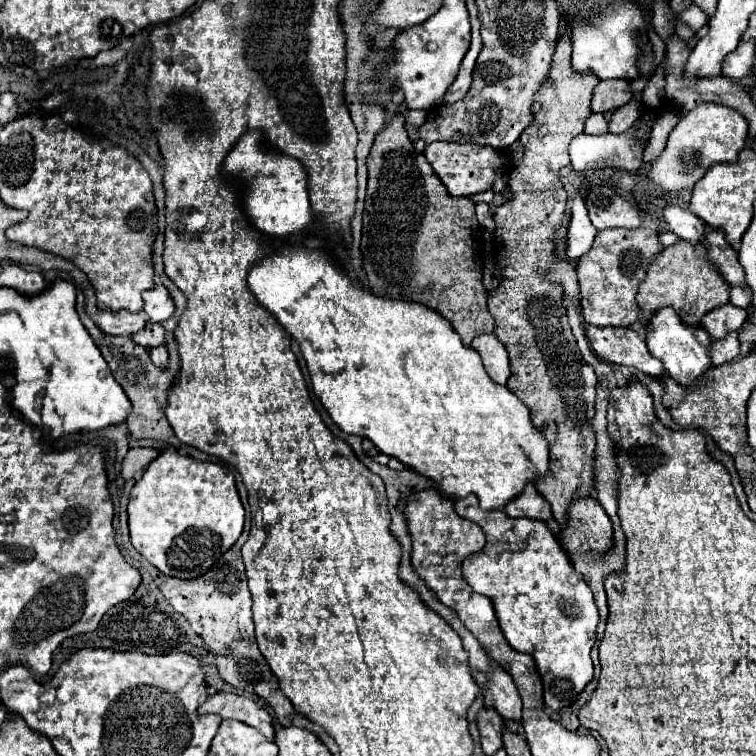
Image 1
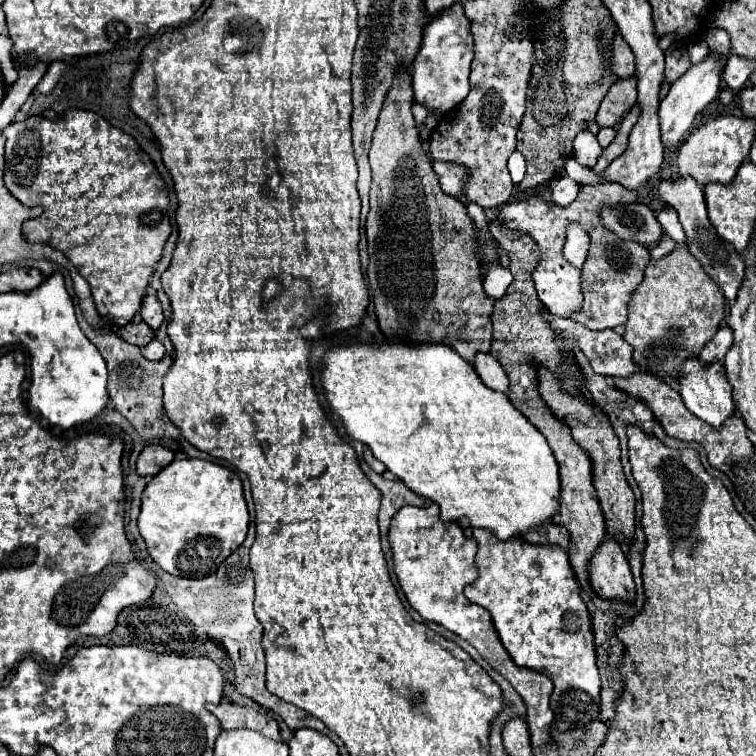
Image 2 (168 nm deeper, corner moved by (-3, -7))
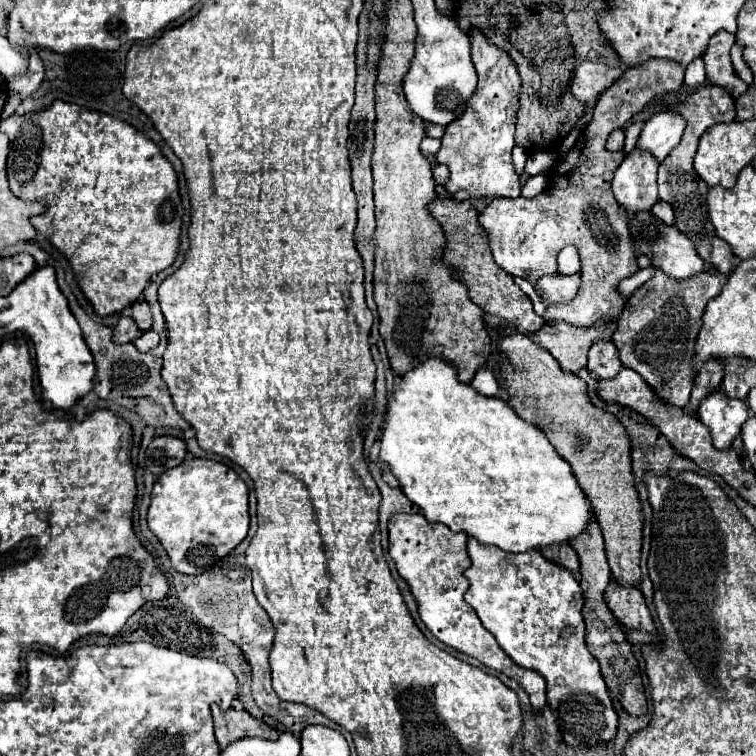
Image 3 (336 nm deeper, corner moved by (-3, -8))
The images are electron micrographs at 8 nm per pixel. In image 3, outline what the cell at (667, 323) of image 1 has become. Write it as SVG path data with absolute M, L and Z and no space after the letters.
M720 390L706 396L696 414L702 420L702 424L708 426L714 446L718 450L732 448L742 424L750 416L748 404L730 404L730 398L724 396Z

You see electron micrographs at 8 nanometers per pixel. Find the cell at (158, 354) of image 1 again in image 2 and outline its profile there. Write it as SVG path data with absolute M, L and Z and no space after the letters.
M154 339L152 343L148 343L144 349L142 349L142 355L146 357L146 359L150 359L150 361L160 361L162 357L164 357L164 345L158 341L158 339Z

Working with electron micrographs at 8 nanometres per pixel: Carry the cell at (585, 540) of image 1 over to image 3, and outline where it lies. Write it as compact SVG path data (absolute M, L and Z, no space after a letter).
M612 580L606 588L606 602L628 630L642 630L650 634L656 632L650 610L638 588L622 588L622 584L614 584Z

